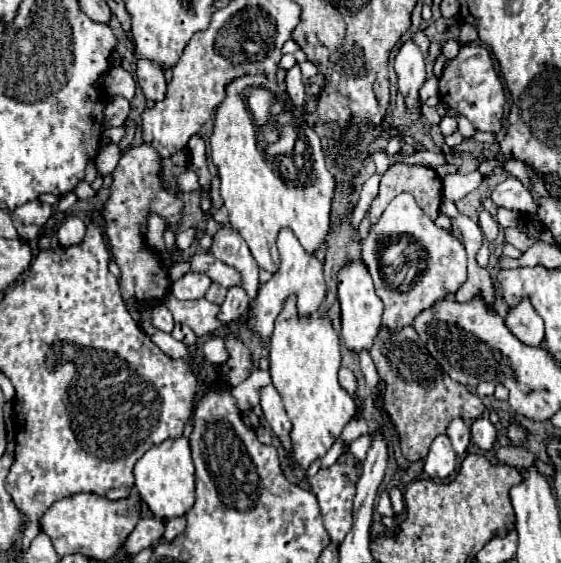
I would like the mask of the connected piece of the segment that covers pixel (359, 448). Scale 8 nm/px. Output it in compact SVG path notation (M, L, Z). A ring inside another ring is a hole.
M360 436L356 438L352 444L350 444L350 454L354 456L354 462L356 462L356 468L362 466L362 460L366 458L366 446L370 446L370 436Z

